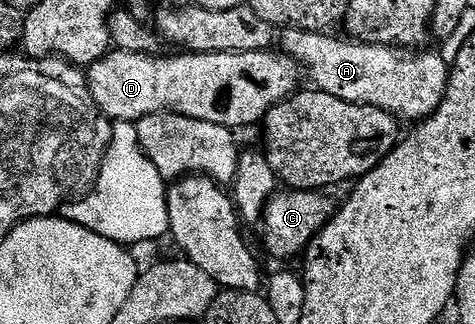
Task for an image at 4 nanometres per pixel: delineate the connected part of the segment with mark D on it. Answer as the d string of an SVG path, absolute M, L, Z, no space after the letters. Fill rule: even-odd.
M111 50L94 64L88 65L87 79L93 101L99 110L110 120L141 120L144 116L170 112L187 118L195 118L203 122L215 122L215 126L223 126L230 130L249 128L252 124L260 125L265 115L284 100L298 91L297 83L301 80L303 69L294 60L277 50L264 52L190 52L185 56L148 56L147 54L131 54Z

